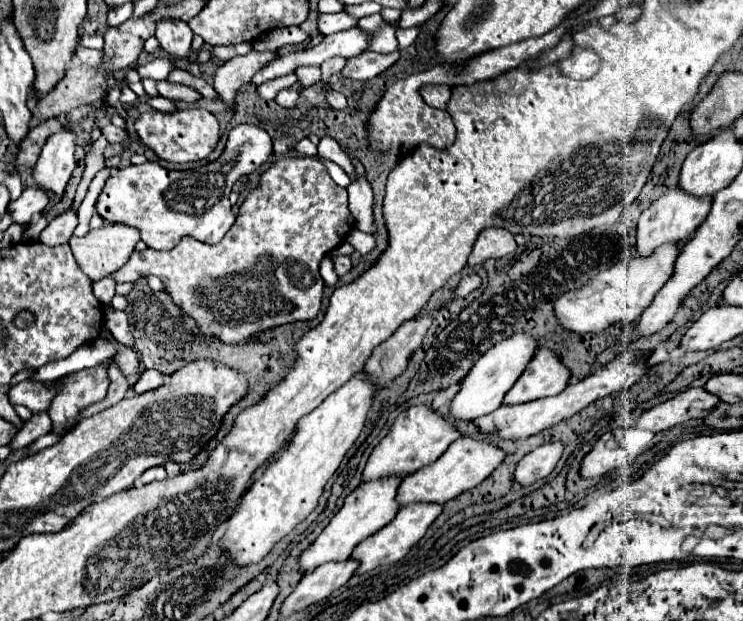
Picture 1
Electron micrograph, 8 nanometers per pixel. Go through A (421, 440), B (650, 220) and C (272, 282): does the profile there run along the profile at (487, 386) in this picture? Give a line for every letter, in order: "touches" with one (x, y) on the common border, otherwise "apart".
A: touches (452, 421)
B: apart
C: apart

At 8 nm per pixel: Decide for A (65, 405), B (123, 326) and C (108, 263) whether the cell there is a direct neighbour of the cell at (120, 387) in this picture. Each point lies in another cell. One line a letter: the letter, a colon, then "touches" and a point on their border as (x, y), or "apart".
A: touches (94, 402)
B: apart
C: apart

